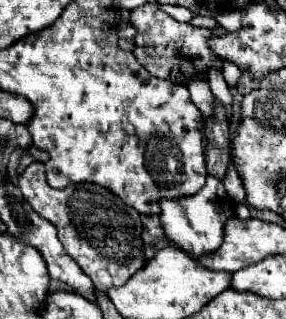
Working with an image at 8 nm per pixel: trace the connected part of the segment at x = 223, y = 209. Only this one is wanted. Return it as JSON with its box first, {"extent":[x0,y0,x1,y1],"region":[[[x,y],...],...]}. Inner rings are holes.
{"extent":[160,176,236,256],"region":[[[208,176],[204,188],[196,196],[186,196],[180,200],[162,200],[160,202],[160,222],[164,226],[166,236],[180,246],[184,252],[194,256],[208,256],[220,248],[224,242],[224,226],[230,218],[236,216],[234,202],[226,194],[224,184],[218,178]]]}

